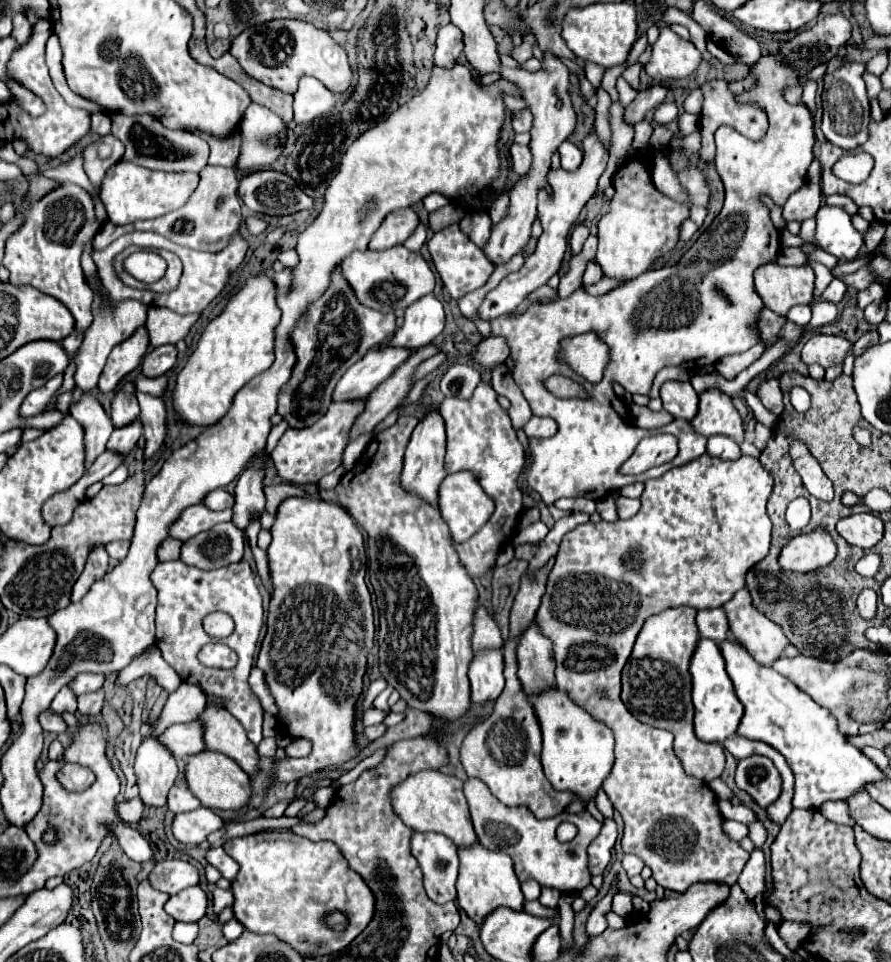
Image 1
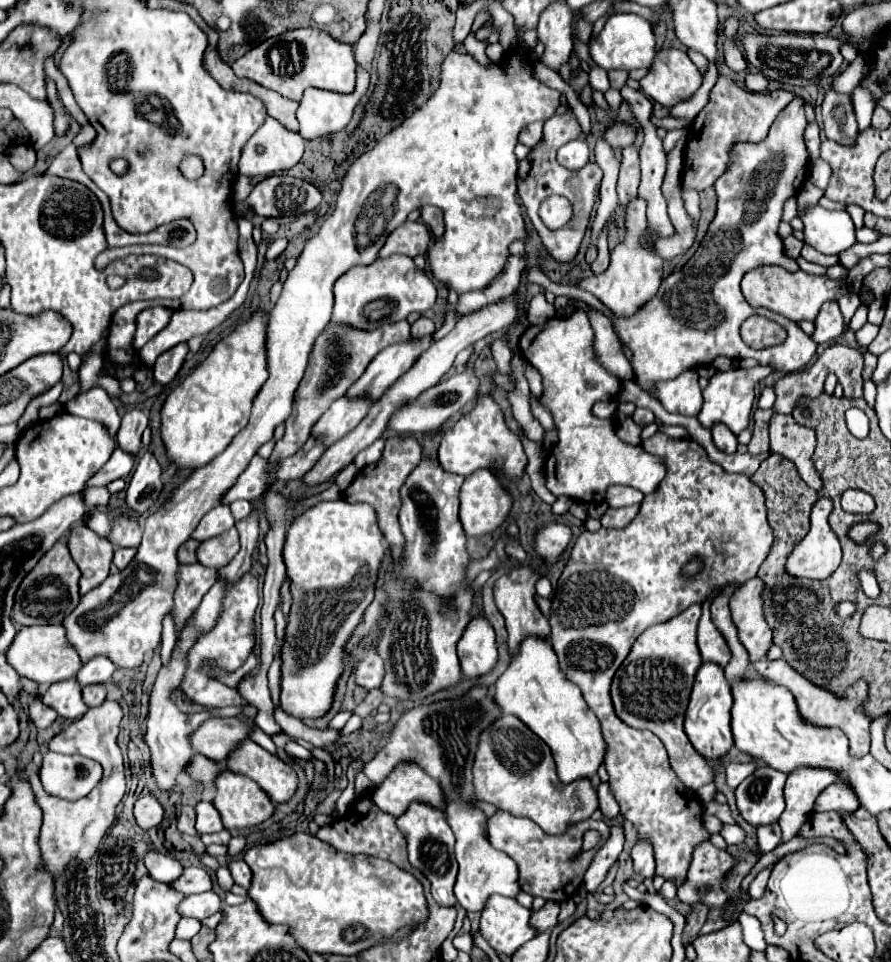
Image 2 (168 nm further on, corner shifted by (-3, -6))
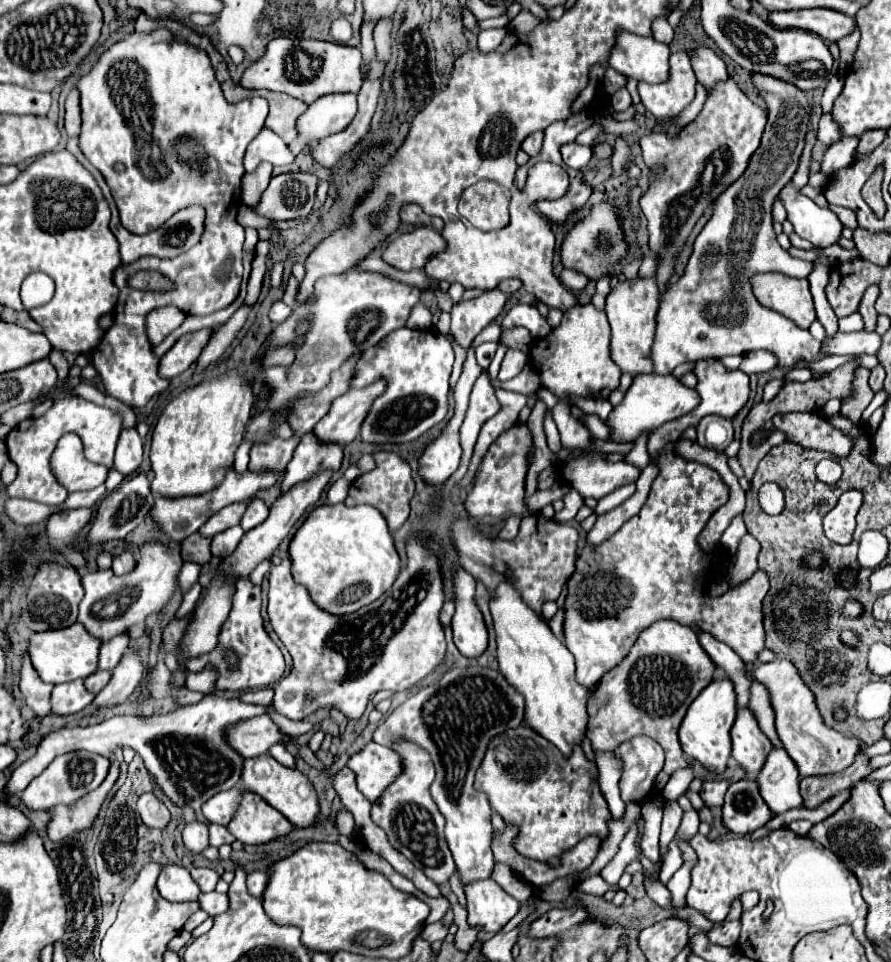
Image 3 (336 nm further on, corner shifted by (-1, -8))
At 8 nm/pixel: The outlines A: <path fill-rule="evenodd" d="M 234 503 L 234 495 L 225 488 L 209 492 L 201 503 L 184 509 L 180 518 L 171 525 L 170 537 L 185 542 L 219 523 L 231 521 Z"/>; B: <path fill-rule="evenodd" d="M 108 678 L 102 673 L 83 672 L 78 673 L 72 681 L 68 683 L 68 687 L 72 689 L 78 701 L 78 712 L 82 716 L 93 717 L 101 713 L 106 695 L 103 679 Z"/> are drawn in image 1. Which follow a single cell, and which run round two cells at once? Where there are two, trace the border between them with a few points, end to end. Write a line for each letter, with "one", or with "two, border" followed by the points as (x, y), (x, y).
A: two, border (202, 502), (215, 510), (231, 508)
B: two, border (104, 687), (83, 692), (76, 696)

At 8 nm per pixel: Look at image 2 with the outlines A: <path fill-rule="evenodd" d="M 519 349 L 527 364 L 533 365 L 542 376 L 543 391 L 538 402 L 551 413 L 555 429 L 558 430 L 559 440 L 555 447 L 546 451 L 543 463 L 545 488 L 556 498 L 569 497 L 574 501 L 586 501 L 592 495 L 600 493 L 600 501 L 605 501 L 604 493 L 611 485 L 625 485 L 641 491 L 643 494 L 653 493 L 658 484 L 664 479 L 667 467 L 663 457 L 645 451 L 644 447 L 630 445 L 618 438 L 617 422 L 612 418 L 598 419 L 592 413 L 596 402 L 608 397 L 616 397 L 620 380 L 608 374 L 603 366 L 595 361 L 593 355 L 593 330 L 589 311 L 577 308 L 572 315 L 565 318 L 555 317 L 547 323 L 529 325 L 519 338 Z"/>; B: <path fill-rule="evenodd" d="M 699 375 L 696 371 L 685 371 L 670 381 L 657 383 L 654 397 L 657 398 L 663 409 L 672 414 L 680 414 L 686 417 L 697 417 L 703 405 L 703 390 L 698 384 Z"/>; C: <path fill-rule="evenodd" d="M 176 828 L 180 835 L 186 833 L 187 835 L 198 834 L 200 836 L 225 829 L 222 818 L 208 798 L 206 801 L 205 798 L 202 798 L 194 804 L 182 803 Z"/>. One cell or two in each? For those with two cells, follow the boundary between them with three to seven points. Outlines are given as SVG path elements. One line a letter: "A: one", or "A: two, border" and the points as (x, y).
A: one
B: one
C: two, border (194, 804), (196, 815), (194, 828), (197, 833)

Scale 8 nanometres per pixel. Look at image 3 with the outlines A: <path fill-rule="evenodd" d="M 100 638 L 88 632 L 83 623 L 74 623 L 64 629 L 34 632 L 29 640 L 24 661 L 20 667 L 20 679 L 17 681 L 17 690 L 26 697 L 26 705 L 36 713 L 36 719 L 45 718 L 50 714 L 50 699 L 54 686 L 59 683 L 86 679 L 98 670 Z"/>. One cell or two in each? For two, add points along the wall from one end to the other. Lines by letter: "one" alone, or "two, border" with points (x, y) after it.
A: two, border (28, 652), (31, 665), (39, 676), (46, 682), (51, 682), (54, 685)

